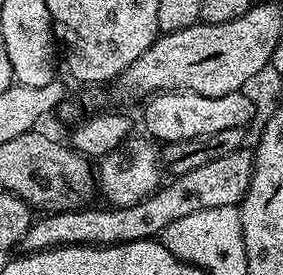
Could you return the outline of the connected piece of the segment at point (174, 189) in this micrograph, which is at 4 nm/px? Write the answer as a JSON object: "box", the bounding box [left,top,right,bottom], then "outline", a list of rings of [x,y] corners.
{"box":[19,149,254,252],"outline":[[[241,149],[229,153],[226,157],[218,157],[218,161],[206,161],[206,165],[198,165],[198,169],[190,169],[186,173],[175,176],[171,181],[165,182],[153,195],[148,195],[142,201],[126,207],[113,207],[111,205],[85,206],[81,210],[54,211],[41,214],[33,218],[30,229],[26,229],[20,238],[19,246],[25,252],[49,251],[55,247],[117,247],[130,241],[143,239],[156,239],[170,224],[178,221],[178,217],[187,217],[190,213],[198,213],[202,209],[215,207],[235,207],[246,197],[248,186],[252,180],[252,165],[254,155],[251,150]]]}

